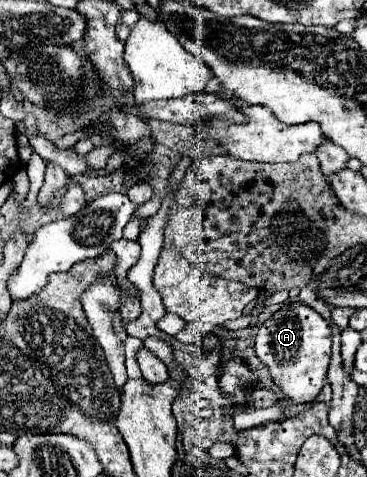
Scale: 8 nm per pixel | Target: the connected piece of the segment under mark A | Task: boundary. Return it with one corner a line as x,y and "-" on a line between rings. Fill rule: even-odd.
302,303
282,305
274,311
258,329
256,335
256,355
270,367
270,377
282,387
282,393
292,399
292,403
314,401
320,393
328,363
330,363
330,327
312,309

